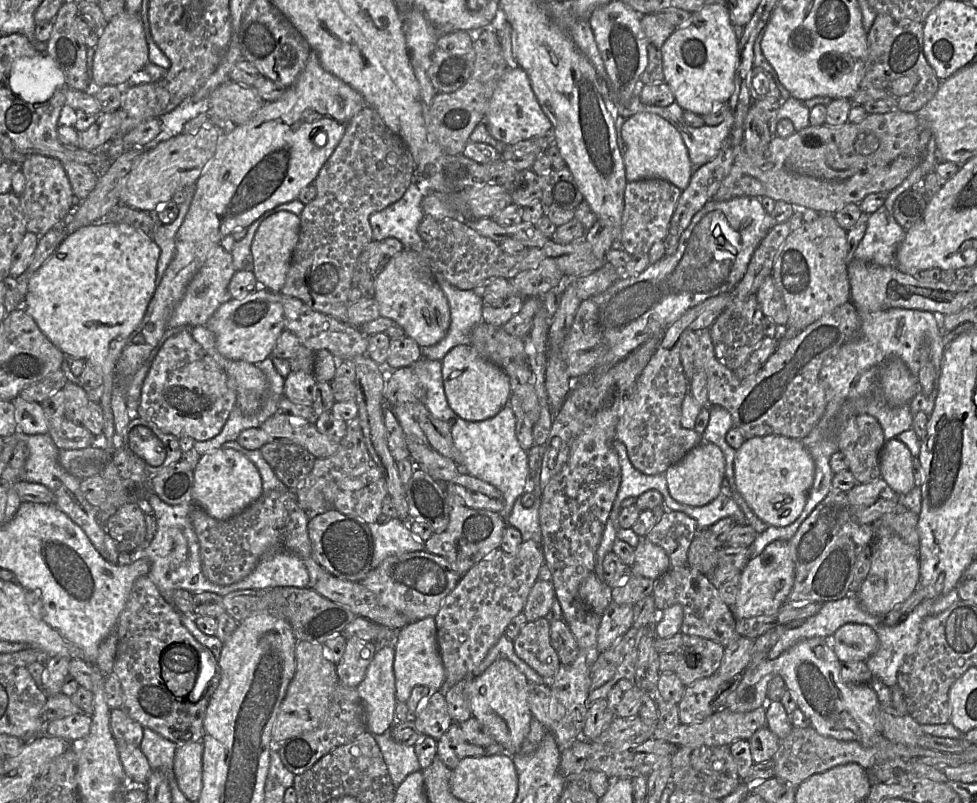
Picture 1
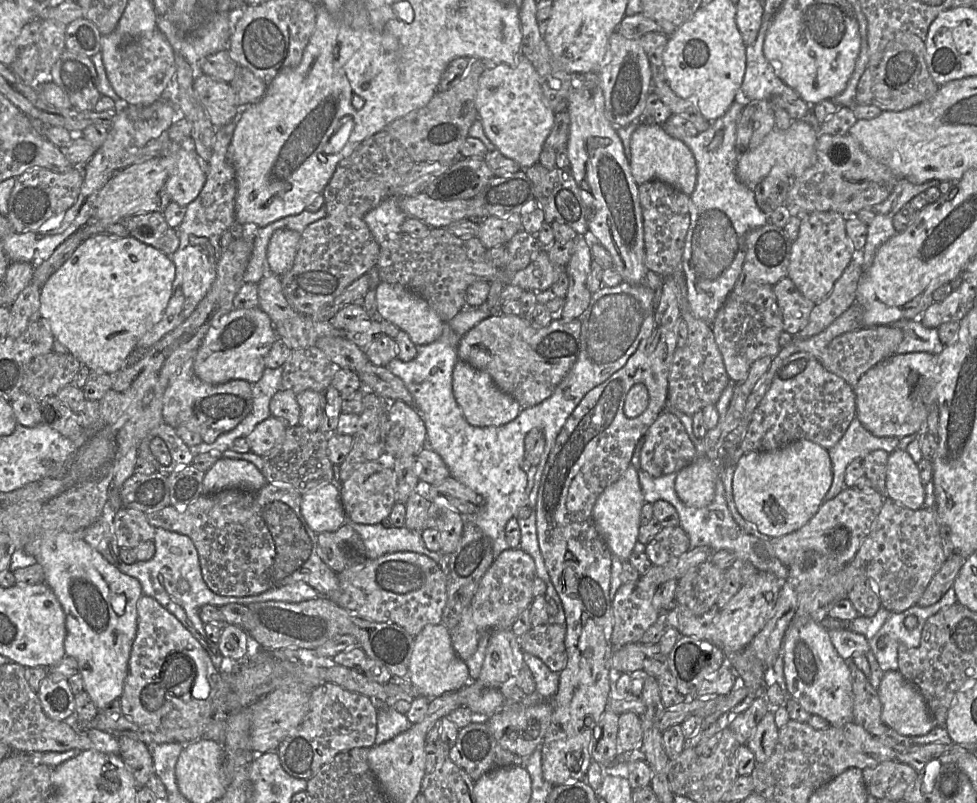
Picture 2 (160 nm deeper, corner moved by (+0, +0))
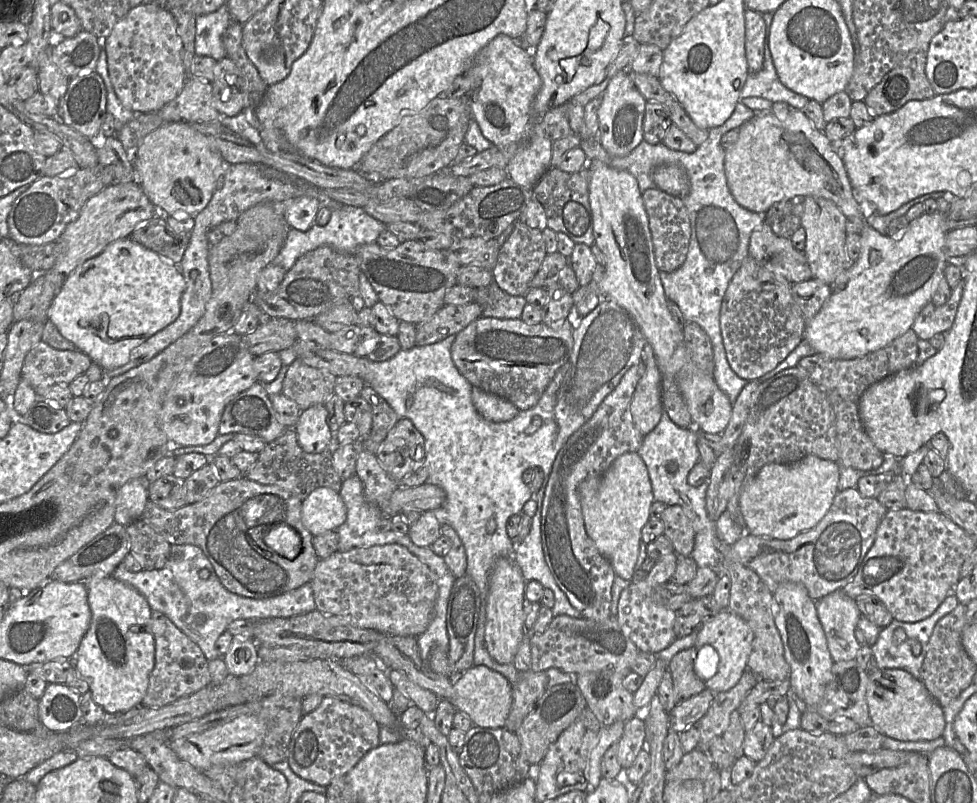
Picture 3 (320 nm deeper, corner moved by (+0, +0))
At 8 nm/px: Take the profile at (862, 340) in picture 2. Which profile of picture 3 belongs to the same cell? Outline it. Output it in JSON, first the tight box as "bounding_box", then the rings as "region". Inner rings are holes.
{"bounding_box":[798,328,918,471],"region":[[[910,328],[887,346],[868,353],[863,357],[841,360],[831,359],[822,354],[802,358],[798,365],[827,397],[836,416],[838,464],[862,471],[878,468],[883,463],[883,453],[876,448],[867,435],[859,417],[859,399],[872,384],[899,371],[916,365],[918,357],[918,337]]]}

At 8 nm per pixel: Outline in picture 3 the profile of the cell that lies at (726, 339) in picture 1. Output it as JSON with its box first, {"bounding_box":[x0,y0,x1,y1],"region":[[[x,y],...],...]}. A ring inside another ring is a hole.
{"bounding_box":[720,256,805,380],"region":[[[747,256],[732,277],[720,310],[727,360],[741,379],[758,380],[781,363],[803,340],[805,320],[792,295],[792,283]]]}

